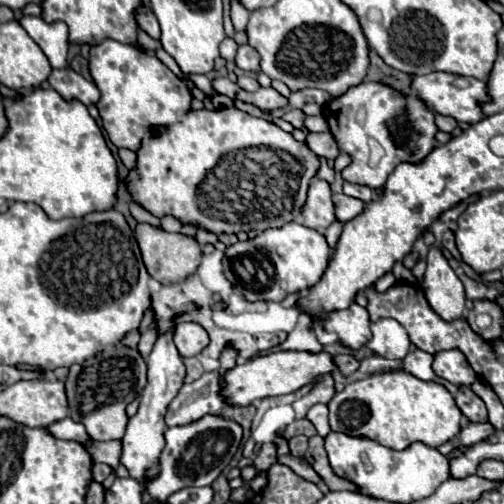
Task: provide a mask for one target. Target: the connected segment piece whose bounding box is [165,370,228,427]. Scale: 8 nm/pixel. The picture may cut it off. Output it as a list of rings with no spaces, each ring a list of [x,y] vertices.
[[[218,370],[204,372],[192,384],[184,384],[178,396],[170,402],[165,421],[168,427],[182,426],[202,418],[204,414],[222,414],[228,404],[220,398],[220,384],[218,384]]]

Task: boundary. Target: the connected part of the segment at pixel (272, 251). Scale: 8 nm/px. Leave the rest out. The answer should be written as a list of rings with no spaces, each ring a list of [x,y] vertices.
[[[288,222],[280,228],[268,228],[246,242],[236,242],[226,248],[222,270],[226,280],[248,302],[272,300],[282,302],[292,292],[302,292],[320,282],[330,262],[330,248],[324,236],[312,228]]]

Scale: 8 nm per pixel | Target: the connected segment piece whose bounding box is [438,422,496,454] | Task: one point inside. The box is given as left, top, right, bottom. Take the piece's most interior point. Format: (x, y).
(471, 433)

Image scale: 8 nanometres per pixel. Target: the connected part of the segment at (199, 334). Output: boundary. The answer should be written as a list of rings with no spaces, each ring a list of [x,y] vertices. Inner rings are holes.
[[[178,322],[174,344],[182,358],[190,358],[198,356],[210,344],[210,338],[208,332],[198,322]]]

